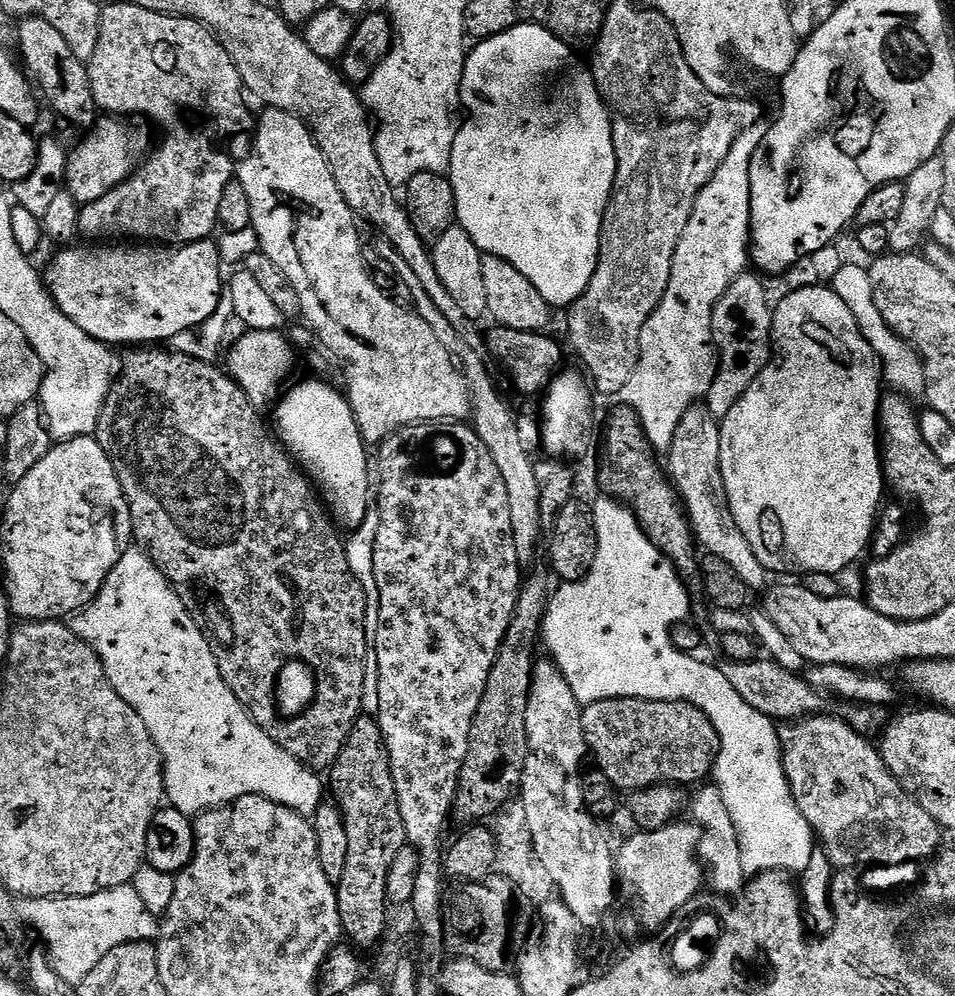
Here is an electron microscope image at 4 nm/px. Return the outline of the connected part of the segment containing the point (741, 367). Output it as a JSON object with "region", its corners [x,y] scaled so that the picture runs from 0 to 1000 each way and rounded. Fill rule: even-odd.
{"region":[[[780,273],[762,289],[760,295],[749,305],[745,316],[745,339],[747,349],[751,353],[751,370],[749,382],[739,399],[739,409],[751,422],[757,421],[768,411],[770,404],[784,391],[786,384],[802,368],[807,361],[807,335],[809,310],[802,304],[800,283],[795,276]]]}

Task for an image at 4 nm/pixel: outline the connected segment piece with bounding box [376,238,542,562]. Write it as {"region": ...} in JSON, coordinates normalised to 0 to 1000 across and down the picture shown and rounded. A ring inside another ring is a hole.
{"region":[[[395,240],[394,253],[415,272],[417,280],[423,284],[423,289],[427,292],[430,308],[454,331],[454,339],[467,349],[474,361],[477,362],[487,384],[490,386],[490,394],[494,398],[494,413],[492,415],[492,426],[498,438],[506,446],[507,451],[517,462],[517,468],[521,470],[521,476],[526,476],[526,484],[530,486],[530,496],[534,506],[534,524],[538,532],[538,548],[542,552],[546,563],[553,564],[553,561],[561,554],[561,545],[565,542],[565,489],[561,479],[561,470],[558,459],[553,459],[553,454],[549,451],[549,442],[545,439],[545,430],[540,427],[540,418],[532,411],[532,406],[519,395],[519,386],[511,379],[511,373],[507,370],[508,358],[497,353],[490,346],[491,338],[487,335],[479,335],[475,326],[460,313],[459,307],[454,307],[454,302],[450,300],[450,295],[442,291],[442,283],[434,276],[434,271],[421,263],[421,259],[413,247],[406,241]]]}

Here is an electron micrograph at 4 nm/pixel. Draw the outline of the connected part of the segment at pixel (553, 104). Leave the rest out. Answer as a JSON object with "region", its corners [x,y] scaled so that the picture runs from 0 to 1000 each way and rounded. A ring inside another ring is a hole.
{"region":[[[550,24],[530,30],[512,40],[502,41],[498,49],[489,53],[486,62],[486,73],[482,83],[481,103],[486,103],[490,111],[490,121],[481,126],[475,147],[473,148],[473,167],[471,180],[475,199],[477,200],[477,219],[481,228],[492,235],[492,239],[501,246],[507,257],[519,257],[529,261],[551,279],[555,279],[555,287],[572,299],[579,310],[594,310],[603,304],[606,297],[618,287],[618,279],[622,279],[624,264],[628,258],[628,236],[632,226],[632,212],[641,202],[641,188],[645,182],[645,148],[641,142],[641,114],[629,98],[628,92],[620,80],[619,71],[614,70],[603,61],[604,53],[588,43],[575,28],[568,24]]]}

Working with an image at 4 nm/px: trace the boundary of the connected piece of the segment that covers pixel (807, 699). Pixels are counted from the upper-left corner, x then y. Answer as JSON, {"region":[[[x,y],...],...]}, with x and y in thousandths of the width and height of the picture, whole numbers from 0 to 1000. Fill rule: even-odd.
{"region":[[[793,661],[785,665],[769,665],[759,662],[753,668],[756,677],[760,677],[764,689],[784,707],[794,713],[794,717],[802,717],[810,725],[828,725],[841,723],[848,719],[858,719],[864,714],[864,700],[847,690],[845,682],[832,675],[825,675],[819,668],[812,667],[807,661]]]}

